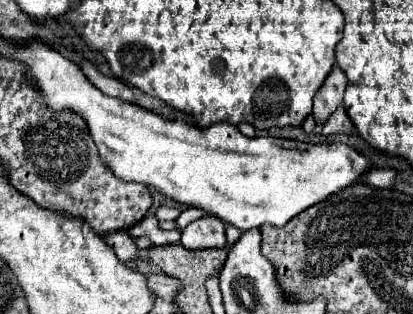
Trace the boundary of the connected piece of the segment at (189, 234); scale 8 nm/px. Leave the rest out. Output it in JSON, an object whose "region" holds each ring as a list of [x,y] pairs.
{"region":[[[204,215],[202,219],[190,223],[182,231],[180,243],[186,249],[208,249],[208,247],[226,247],[226,233],[224,223],[212,215]]]}

